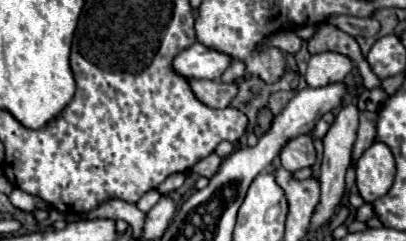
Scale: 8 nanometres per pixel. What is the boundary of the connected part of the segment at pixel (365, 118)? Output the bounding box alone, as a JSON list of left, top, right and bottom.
[352,112,378,162]

